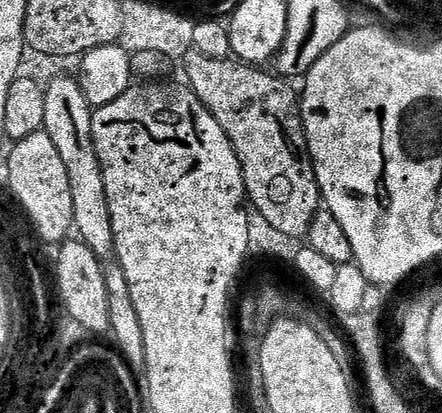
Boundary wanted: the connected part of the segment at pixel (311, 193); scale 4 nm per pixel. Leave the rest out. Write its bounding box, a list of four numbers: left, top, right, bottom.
[186,51,322,237]

